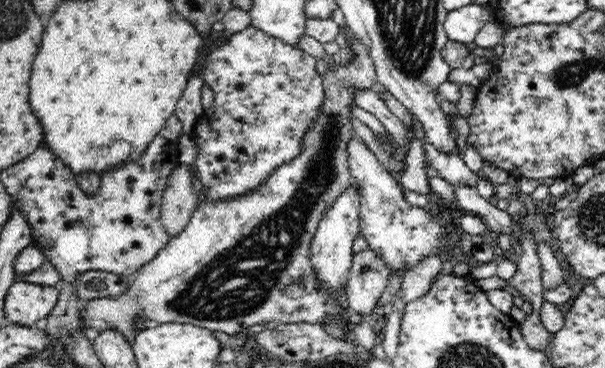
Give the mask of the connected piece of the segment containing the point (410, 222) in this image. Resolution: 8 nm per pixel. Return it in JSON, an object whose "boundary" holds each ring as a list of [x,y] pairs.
{"boundary":[[[359,136],[348,141],[348,165],[353,181],[361,196],[359,207],[360,233],[364,234],[368,249],[380,254],[386,266],[392,272],[409,270],[424,256],[437,254],[445,246],[448,234],[440,220],[426,210],[408,204],[405,200],[405,190],[396,177],[378,162],[374,153],[363,143]]]}

